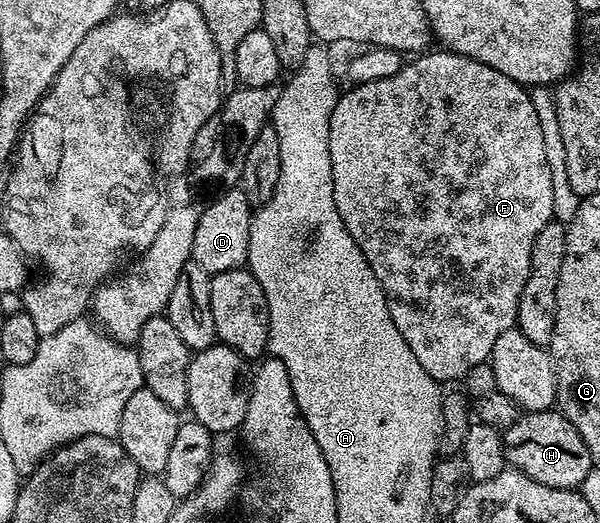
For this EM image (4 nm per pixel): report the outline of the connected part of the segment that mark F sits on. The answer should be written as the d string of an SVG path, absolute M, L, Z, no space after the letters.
M426 51L413 59L407 60L396 75L388 79L376 79L372 83L355 84L339 96L332 111L330 130L328 131L328 151L330 152L330 170L336 211L344 219L348 235L360 247L368 267L376 275L380 287L386 296L386 306L392 315L392 323L404 335L404 343L412 347L412 355L420 359L420 367L432 375L439 383L457 382L465 377L476 363L489 361L496 339L504 331L515 328L518 320L518 300L520 291L530 274L532 263L532 245L536 235L554 217L552 211L552 171L548 167L548 155L544 155L544 134L540 131L540 115L532 107L527 86L508 79L496 67L488 67L471 57L449 51Z

